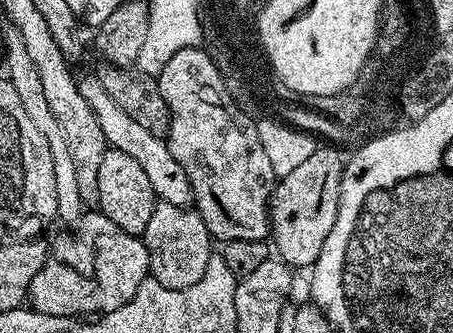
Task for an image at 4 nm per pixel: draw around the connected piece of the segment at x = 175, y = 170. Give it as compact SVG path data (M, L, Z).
M99 76L80 77L77 85L78 91L82 91L82 99L86 99L90 111L94 111L94 115L98 117L102 135L106 135L109 146L118 151L126 151L126 155L130 155L140 164L142 171L146 171L146 175L150 179L150 187L154 187L157 198L166 203L191 206L194 198L190 179L186 175L186 171L182 171L178 159L174 159L174 155L170 155L167 140L146 131L146 127L142 127L137 121L130 119L130 115L126 115L126 111L122 111L122 107L118 107L118 103L114 103L114 99L110 99L110 91L106 91L106 87L102 87Z

